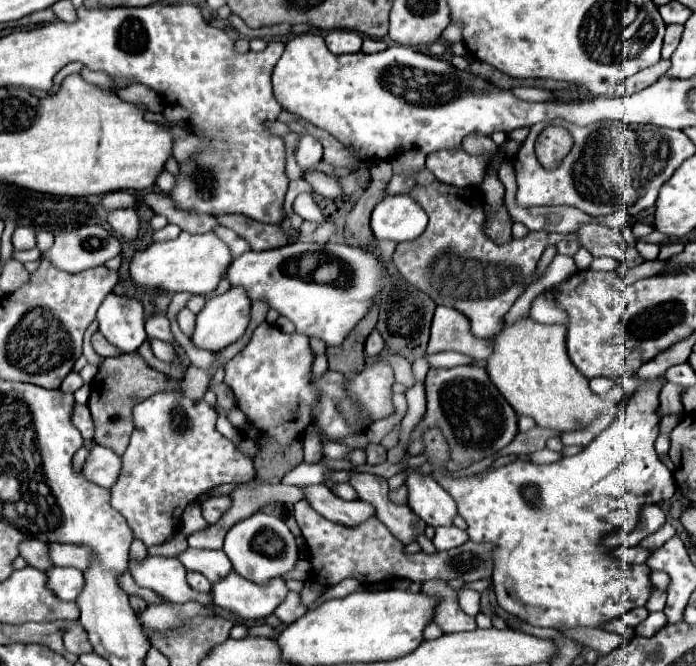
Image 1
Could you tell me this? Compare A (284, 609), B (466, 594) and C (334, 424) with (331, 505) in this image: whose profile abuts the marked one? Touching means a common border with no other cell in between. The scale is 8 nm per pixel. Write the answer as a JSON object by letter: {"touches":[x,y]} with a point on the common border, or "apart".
{"A":"apart","B":"apart","C":"apart"}

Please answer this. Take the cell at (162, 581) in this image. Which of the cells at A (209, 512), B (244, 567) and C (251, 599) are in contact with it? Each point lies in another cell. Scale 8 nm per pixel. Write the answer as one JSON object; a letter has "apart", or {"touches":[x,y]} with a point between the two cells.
{"A":"apart","B":"apart","C":{"touches":[211,598]}}

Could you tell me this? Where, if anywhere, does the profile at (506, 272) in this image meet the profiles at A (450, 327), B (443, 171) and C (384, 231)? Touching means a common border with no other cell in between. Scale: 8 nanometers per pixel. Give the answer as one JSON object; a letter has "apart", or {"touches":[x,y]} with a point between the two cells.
{"A":{"touches":[468,319]},"B":{"touches":[456,186]},"C":{"touches":[426,215]}}

